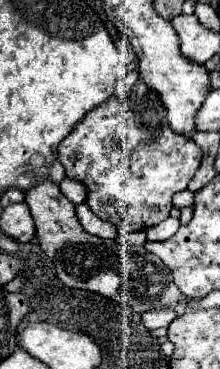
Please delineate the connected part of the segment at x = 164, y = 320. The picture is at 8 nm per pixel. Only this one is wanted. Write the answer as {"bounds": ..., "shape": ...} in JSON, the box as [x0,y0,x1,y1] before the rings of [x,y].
{"bounds":[142,308,176,330],"shape":[[[160,308],[160,310],[150,310],[150,312],[142,314],[142,322],[144,322],[146,330],[168,328],[174,318],[176,318],[176,312],[172,308]]]}

